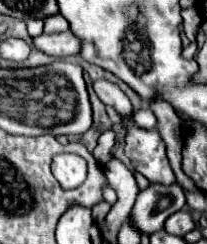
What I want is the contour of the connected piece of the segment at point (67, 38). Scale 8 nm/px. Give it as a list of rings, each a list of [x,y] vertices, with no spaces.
[[[71,32],[41,34],[33,38],[33,46],[49,56],[71,56],[79,52],[79,40]]]

